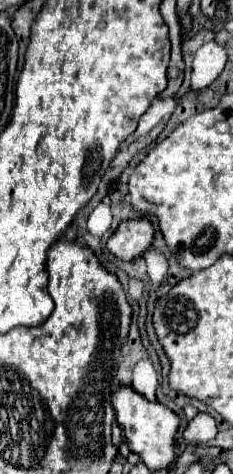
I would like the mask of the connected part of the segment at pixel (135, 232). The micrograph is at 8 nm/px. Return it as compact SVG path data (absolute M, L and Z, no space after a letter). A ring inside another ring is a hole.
M145 217L127 219L121 221L117 231L109 237L107 247L115 257L123 261L131 261L147 251L147 247L153 241L153 235L155 235L155 227L149 219Z

